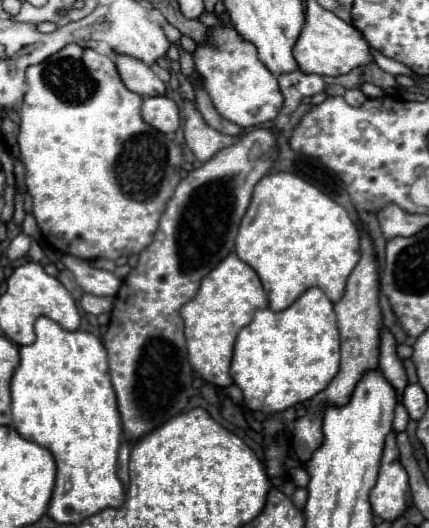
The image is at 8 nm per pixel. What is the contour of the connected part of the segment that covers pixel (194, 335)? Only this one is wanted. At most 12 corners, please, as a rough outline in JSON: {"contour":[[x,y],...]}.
{"contour":[[235,252],[181,308],[191,368],[219,388],[267,294]]}

